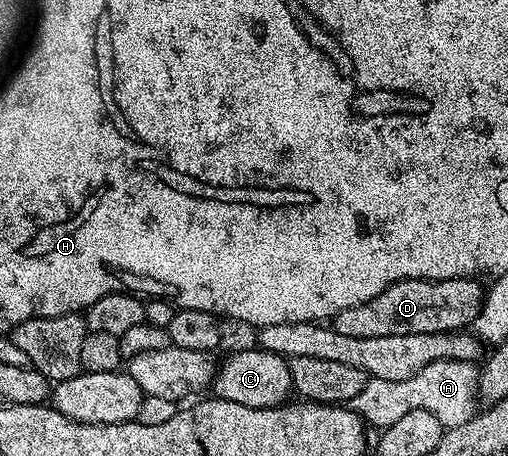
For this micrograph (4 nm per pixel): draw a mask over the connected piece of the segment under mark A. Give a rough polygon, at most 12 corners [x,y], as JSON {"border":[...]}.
{"border":[[426,364],[410,380],[369,378],[350,404],[369,427],[434,412],[445,428],[478,413],[477,367]]}

